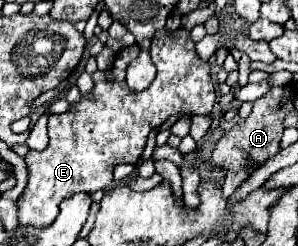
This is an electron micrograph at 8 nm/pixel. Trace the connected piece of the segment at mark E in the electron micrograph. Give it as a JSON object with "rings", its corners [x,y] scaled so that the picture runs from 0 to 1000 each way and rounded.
{"rings":[[[621,114],[594,122],[587,138],[567,138],[560,122],[534,122],[507,179],[507,236],[527,268],[527,309],[513,341],[480,374],[440,374],[419,333],[419,285],[446,236],[466,228],[460,179],[419,195],[406,220],[386,228],[372,301],[379,325],[366,333],[346,293],[319,293],[319,366],[312,407],[285,398],[265,423],[238,423],[238,447],[218,463],[178,463],[164,480],[164,593],[144,618],[97,610],[84,634],[97,732],[91,756],[64,805],[64,911],[77,919],[164,919],[191,886],[198,829],[225,797],[245,797],[258,780],[326,780],[352,772],[379,740],[379,683],[393,667],[453,667],[487,602],[493,553],[520,512],[540,512],[587,463],[708,463],[715,431],[728,415],[721,390],[721,341],[708,333],[708,276],[695,252],[681,252],[654,211],[654,171],[641,163],[634,130]]]}

